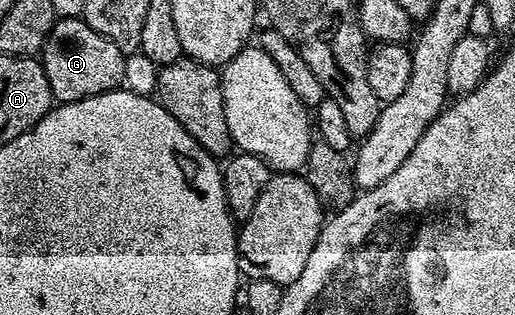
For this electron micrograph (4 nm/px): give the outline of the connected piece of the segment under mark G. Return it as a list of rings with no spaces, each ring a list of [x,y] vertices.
[[[78,16],[56,19],[41,53],[45,78],[49,78],[49,90],[52,97],[61,104],[116,91],[122,85],[126,61],[127,56],[116,44],[97,34],[93,26]]]

